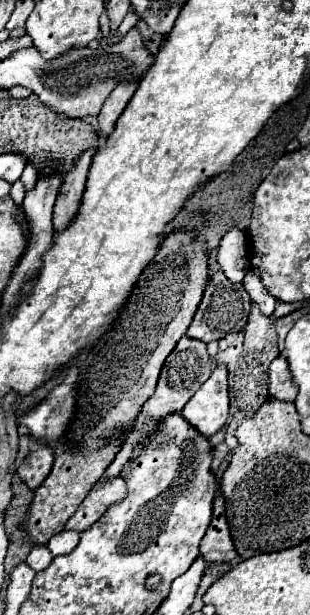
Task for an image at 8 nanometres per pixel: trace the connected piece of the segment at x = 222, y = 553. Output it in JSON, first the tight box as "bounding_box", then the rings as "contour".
{"bounding_box":[200,495,240,563],"contour":[[[218,495],[214,499],[214,507],[212,507],[212,521],[210,527],[200,543],[200,553],[206,559],[206,563],[236,563],[240,557],[234,551],[232,539],[230,539],[230,531],[228,531],[228,523],[224,517],[224,497]]]}

